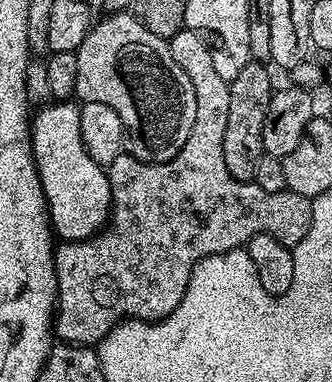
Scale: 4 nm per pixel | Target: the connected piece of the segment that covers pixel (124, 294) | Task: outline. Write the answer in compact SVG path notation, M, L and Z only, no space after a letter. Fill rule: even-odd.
M184 27L168 43L172 58L180 70L188 74L192 90L196 90L196 122L192 122L192 134L188 134L188 142L184 142L180 154L163 164L140 162L129 154L118 156L116 162L108 165L112 202L106 227L88 240L62 242L55 247L58 302L52 332L63 344L96 346L120 318L147 322L162 320L180 306L192 270L204 258L228 248L241 248L261 232L272 234L272 238L280 243L293 246L299 244L304 234L308 234L308 226L312 226L314 201L311 197L289 190L269 192L258 182L237 180L226 172L222 137L216 134L216 130L228 126L230 85L216 74L210 48L202 41L200 33Z

